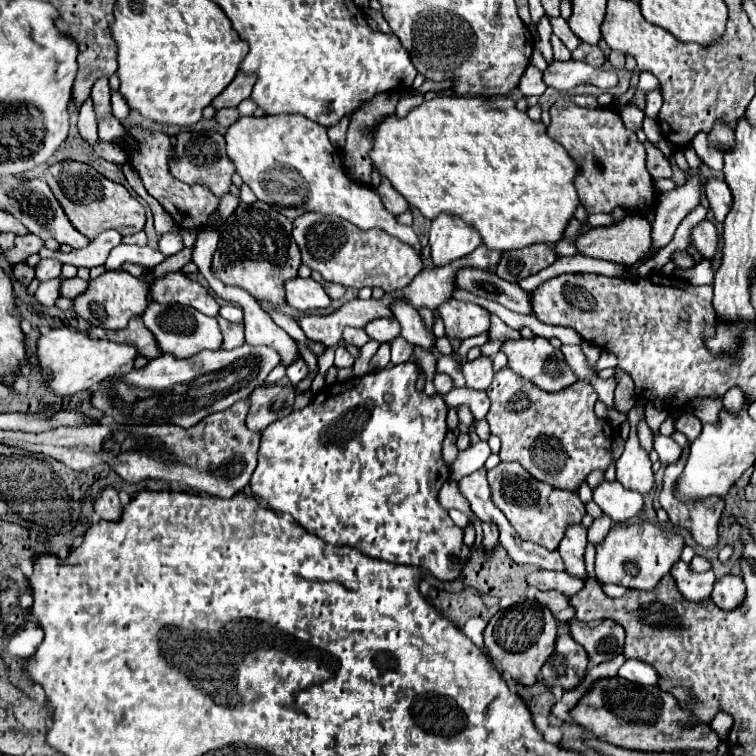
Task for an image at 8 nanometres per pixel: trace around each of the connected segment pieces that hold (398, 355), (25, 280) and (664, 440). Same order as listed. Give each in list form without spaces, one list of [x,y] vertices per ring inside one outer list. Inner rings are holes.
[[[398,336],[396,340],[390,342],[392,344],[392,364],[400,364],[400,362],[416,362],[414,358],[414,346],[408,344],[402,336]]]
[[[20,262],[20,264],[14,266],[14,278],[18,278],[24,286],[28,286],[34,280],[34,268],[24,264],[24,262]]]
[[[662,434],[654,436],[654,450],[660,454],[662,464],[672,464],[672,460],[678,460],[682,452],[682,448],[672,438],[662,436]]]

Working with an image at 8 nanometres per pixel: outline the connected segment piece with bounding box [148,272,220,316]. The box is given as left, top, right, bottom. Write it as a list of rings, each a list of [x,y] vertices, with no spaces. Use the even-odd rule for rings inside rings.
[[[182,272],[152,278],[148,284],[148,298],[158,304],[192,306],[206,316],[218,316],[220,310],[218,302],[208,294],[208,290]]]

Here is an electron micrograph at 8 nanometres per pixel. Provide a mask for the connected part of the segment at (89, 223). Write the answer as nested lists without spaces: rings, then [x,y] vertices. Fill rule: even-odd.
[[[66,160],[58,162],[44,172],[44,180],[50,186],[52,194],[60,202],[62,210],[66,212],[68,220],[80,234],[84,234],[88,240],[94,240],[104,230],[116,230],[122,236],[136,234],[146,224],[146,214],[142,204],[122,186],[108,178],[104,178],[98,170],[94,170],[88,164]]]

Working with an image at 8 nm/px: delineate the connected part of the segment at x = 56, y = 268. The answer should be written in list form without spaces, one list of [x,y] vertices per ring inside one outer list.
[[[40,260],[40,264],[36,266],[36,278],[40,282],[46,282],[46,280],[52,280],[52,278],[58,278],[60,272],[62,272],[62,262],[60,260]]]

